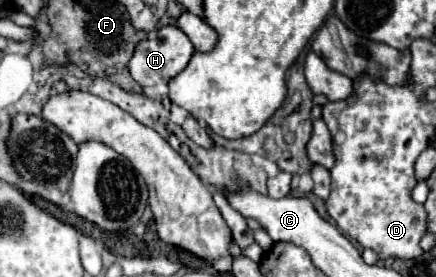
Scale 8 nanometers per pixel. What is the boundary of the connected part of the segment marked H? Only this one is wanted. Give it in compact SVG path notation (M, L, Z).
M164 26L158 30L156 38L138 42L138 46L134 48L134 54L128 62L128 72L142 88L150 88L160 82L168 82L178 72L182 72L186 68L186 64L190 62L192 54L194 54L192 42L188 42L188 38L184 38L184 34L180 34L180 30L176 30L176 26Z

